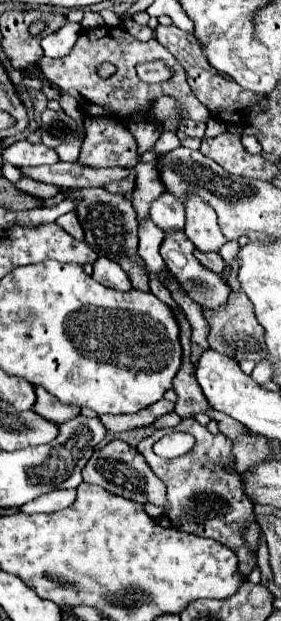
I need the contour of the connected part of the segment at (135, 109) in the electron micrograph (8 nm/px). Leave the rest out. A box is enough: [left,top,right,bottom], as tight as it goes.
[38,26,210,122]

